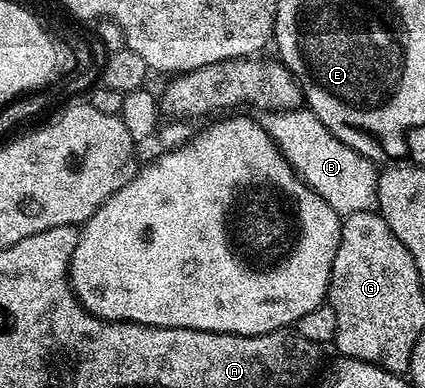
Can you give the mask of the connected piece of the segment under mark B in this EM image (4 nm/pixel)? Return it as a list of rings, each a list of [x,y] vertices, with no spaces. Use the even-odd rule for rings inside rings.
[[[308,108],[267,113],[261,126],[282,149],[282,154],[303,182],[306,182],[340,216],[374,210],[378,205],[379,167],[370,159],[348,148]]]

